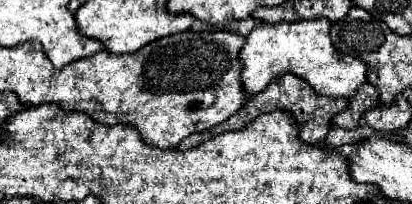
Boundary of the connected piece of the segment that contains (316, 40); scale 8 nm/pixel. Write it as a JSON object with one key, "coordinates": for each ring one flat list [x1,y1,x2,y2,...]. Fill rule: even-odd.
{"coordinates":[[329,19,261,23,247,35,241,49,241,61,245,67,241,75,243,87,251,95,263,91,273,79,279,79,279,75,285,73,303,77,317,93,327,97,351,99,351,95,355,95,355,91,367,83,367,63,335,51]]}

